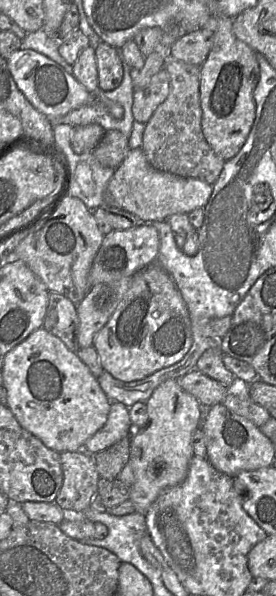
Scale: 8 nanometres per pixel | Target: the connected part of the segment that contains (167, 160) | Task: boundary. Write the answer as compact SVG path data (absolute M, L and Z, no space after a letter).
M169 58L164 68L170 79L169 94L146 123L141 149L149 164L159 171L196 178L213 185L225 160L215 154L202 132L200 66Z

